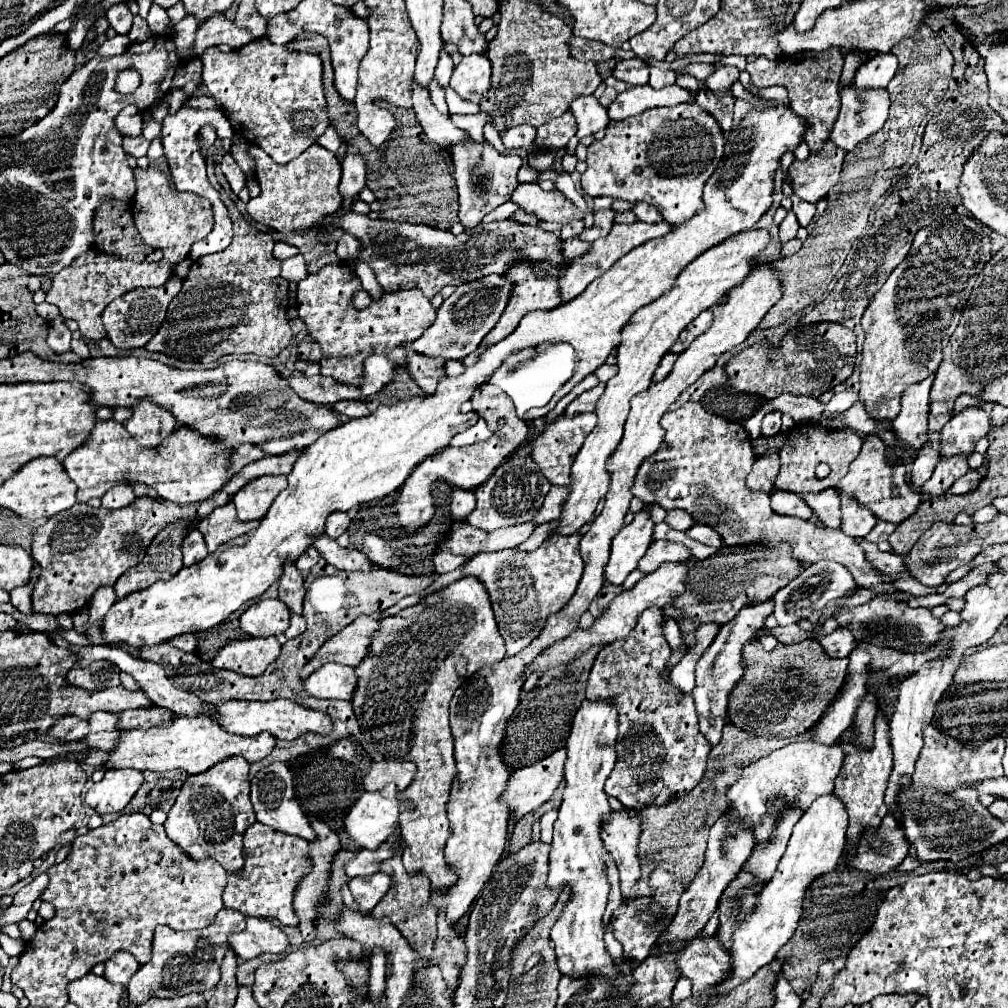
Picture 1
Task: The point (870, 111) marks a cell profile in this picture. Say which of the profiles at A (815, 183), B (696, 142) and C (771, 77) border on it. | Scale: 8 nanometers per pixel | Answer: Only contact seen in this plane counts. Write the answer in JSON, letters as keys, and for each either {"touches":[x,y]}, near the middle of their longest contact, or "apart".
{"A":{"touches":[836,145]},"B":"apart","C":{"touches":[837,113]}}

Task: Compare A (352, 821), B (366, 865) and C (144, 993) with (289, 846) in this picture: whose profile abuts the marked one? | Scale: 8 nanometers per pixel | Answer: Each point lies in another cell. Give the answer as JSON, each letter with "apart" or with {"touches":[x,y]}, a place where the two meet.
{"A":"apart","B":"apart","C":{"touches":[235,909]}}

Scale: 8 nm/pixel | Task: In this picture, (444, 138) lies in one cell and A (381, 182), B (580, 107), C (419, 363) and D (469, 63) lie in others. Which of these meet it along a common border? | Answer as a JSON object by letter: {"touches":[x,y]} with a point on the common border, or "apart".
{"A":{"touches":[437,144]},"B":"apart","C":"apart","D":"apart"}

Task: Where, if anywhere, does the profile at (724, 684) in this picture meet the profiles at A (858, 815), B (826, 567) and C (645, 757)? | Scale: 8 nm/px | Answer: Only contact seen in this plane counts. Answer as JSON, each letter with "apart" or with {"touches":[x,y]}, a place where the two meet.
{"A":"apart","B":{"touches":[773,605]},"C":{"touches":[697,722]}}

